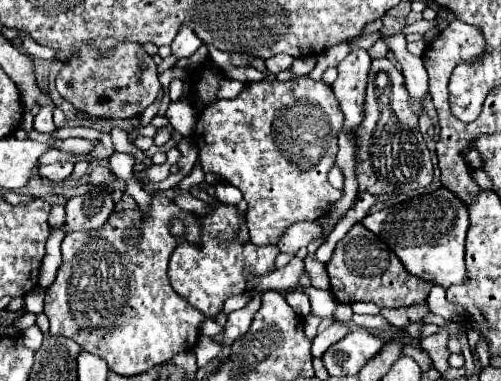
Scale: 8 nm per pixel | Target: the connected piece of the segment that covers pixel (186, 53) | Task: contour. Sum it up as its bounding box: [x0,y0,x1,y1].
[170,25,202,59]

